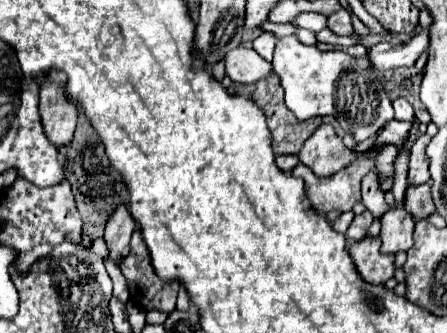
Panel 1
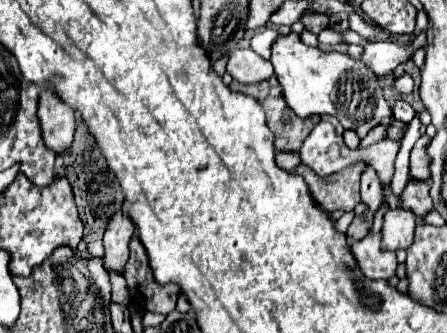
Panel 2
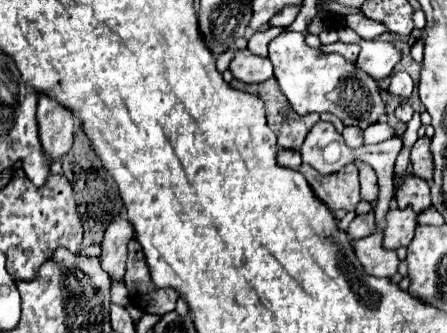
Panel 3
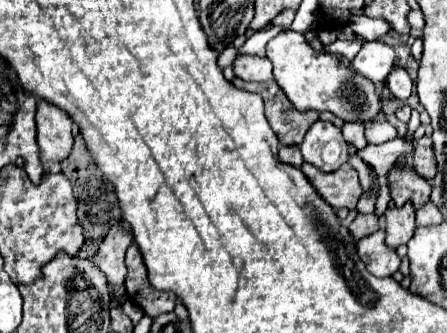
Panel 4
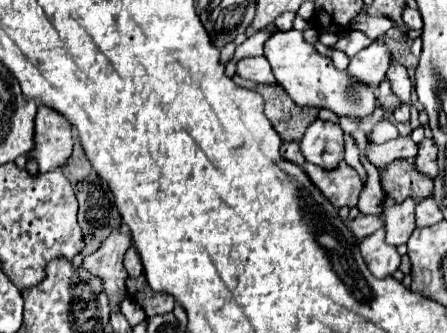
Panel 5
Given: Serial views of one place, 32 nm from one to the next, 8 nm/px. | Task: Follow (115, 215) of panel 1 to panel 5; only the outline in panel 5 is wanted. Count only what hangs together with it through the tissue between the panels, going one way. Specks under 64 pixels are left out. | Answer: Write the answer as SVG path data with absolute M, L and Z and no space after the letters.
M112 232L94 254L84 258L84 268L88 268L90 272L98 274L104 280L104 292L110 298L112 310L120 310L120 300L126 298L124 296L126 294L126 268L124 268L122 260L124 260L124 254L130 246L132 246L132 238L128 232Z

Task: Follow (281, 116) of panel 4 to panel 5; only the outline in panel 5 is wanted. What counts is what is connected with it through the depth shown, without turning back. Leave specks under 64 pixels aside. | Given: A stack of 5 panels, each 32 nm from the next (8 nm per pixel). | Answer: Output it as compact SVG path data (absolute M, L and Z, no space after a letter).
M242 78L234 82L238 86L254 88L262 94L266 104L266 118L284 142L300 142L306 128L318 118L316 108L298 108L278 84L250 84Z

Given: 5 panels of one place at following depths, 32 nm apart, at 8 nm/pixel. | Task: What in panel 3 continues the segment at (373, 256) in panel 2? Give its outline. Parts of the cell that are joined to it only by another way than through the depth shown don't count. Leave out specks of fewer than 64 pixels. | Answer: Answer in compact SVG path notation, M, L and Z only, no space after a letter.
M374 232L372 236L366 236L358 242L354 242L354 252L370 276L376 278L390 278L396 274L396 268L400 264L394 250L386 250L382 246L382 232Z

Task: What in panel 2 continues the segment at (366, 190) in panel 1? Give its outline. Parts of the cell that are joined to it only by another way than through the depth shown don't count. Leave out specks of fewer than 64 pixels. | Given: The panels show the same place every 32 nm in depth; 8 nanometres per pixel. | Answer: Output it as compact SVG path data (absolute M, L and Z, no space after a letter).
M366 168L362 174L362 202L368 206L368 210L378 212L382 208L382 186L374 172L374 168Z

